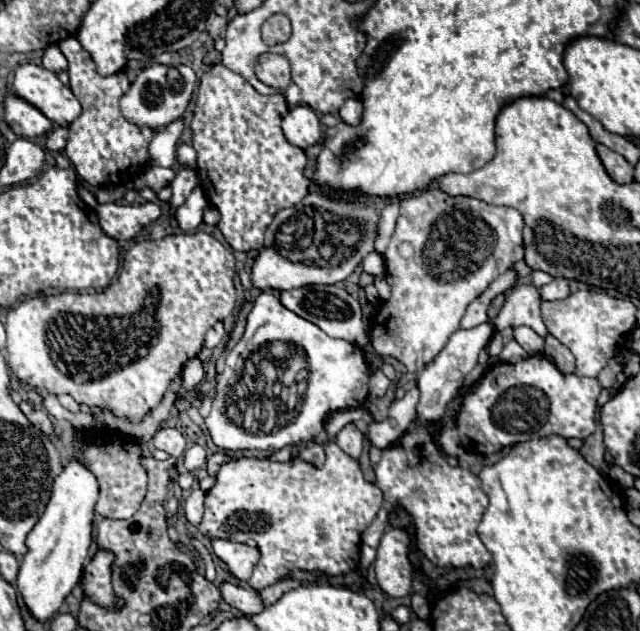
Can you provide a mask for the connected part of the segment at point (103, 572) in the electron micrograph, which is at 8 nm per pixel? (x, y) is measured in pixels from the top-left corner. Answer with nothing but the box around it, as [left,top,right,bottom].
[83,550,121,606]

